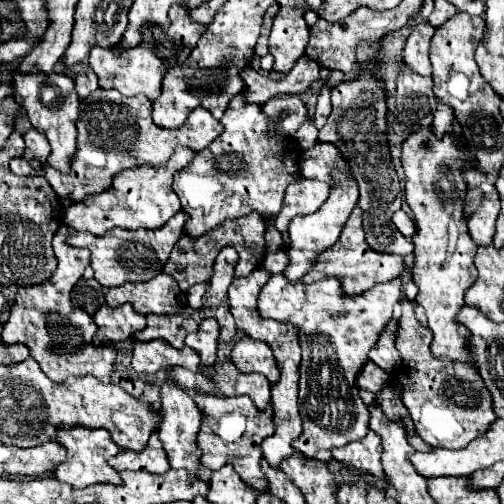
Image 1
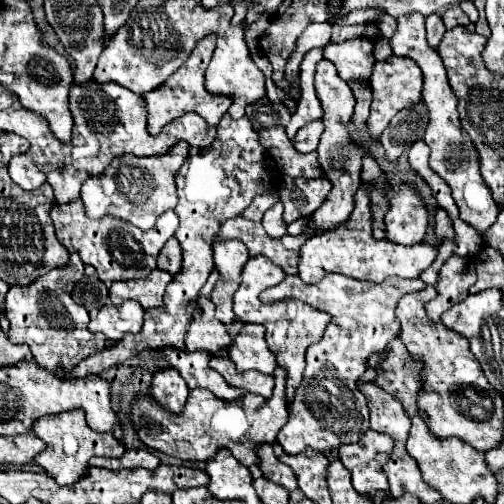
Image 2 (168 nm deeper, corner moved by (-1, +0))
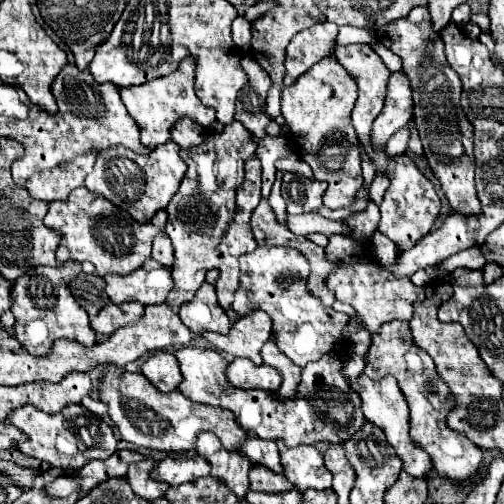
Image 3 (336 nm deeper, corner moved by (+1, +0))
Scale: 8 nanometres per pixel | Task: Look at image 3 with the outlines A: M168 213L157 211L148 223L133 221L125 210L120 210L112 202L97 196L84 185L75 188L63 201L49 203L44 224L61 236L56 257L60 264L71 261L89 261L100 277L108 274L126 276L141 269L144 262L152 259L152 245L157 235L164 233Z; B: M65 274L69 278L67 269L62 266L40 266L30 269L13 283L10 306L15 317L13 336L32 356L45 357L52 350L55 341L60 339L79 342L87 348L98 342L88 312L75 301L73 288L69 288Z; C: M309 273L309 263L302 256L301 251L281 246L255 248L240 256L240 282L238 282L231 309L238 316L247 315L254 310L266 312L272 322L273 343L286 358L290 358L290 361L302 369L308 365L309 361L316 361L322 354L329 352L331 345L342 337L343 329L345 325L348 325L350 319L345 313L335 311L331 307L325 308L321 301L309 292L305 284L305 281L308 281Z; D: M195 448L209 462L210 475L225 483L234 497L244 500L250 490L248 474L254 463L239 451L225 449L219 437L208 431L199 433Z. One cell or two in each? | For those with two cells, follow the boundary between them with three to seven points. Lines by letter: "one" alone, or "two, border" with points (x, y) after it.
A: one
B: one
C: one
D: one

